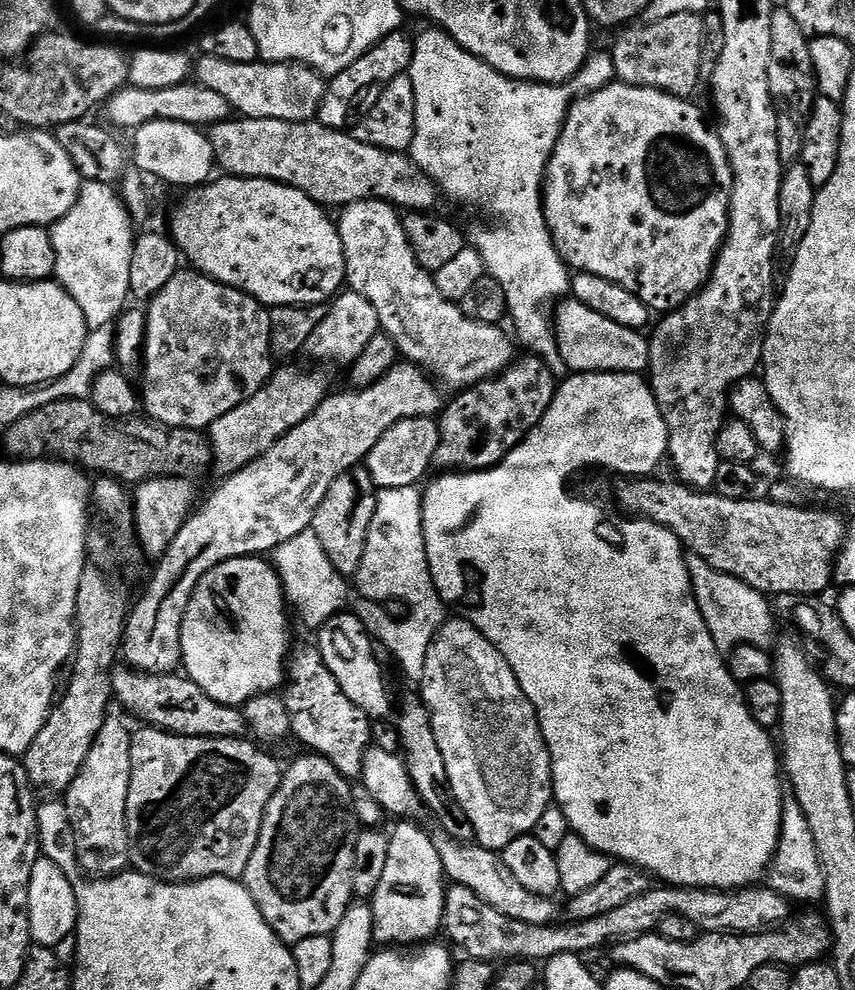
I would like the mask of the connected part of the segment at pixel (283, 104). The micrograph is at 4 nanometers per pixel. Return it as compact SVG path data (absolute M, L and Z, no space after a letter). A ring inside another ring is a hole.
M201 55L194 64L195 83L206 86L206 90L215 90L226 102L230 102L233 113L250 118L278 118L282 122L306 124L315 121L320 115L320 107L326 91L325 77L307 68L305 64L269 64L261 59L254 62L226 62L226 58Z

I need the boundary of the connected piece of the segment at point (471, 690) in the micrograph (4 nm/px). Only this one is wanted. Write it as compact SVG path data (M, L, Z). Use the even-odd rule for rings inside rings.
M445 619L426 654L426 666L418 692L428 708L434 739L442 750L446 774L450 774L452 797L466 810L474 826L475 843L491 852L503 853L520 836L532 834L539 818L553 803L552 759L536 717L536 707L522 690L514 670L498 649L469 620Z

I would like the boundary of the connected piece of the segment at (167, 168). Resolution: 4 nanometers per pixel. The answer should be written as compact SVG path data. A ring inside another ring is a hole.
M155 120L135 129L134 164L149 177L157 176L168 184L181 184L184 190L209 183L214 172L214 157L207 135L195 124ZM152 175L152 176L151 176ZM209 175L209 176L208 176Z

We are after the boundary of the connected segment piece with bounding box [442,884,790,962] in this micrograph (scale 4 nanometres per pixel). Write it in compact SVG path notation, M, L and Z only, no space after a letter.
M452 884L444 893L442 932L448 935L447 943L453 949L461 948L465 952L463 955L470 960L546 962L558 954L583 957L584 952L596 952L599 948L607 949L627 940L642 938L655 933L660 923L671 916L694 922L701 933L737 932L739 936L748 936L751 932L767 932L779 928L789 919L788 908L788 899L767 886L735 890L652 886L646 894L640 894L633 901L609 910L606 914L598 914L598 918L534 926L526 922L514 922L514 918L498 914L498 910L494 910L494 906L486 906L486 902L482 902L474 890L461 884Z

